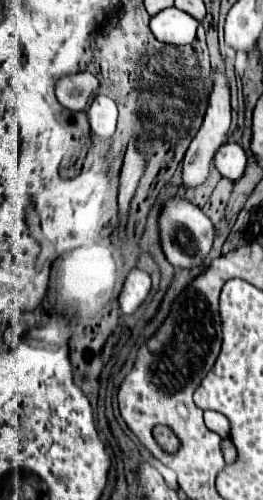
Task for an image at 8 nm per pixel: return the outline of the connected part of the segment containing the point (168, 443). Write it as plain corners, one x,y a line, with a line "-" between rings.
155,427
153,437
157,439
159,447
168,453
174,453
180,446
179,439
169,427

